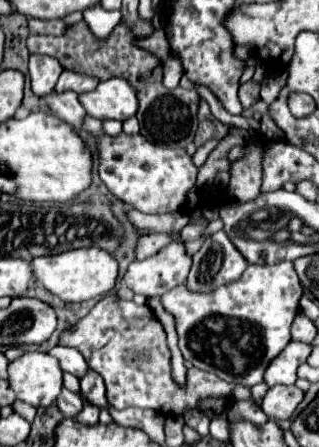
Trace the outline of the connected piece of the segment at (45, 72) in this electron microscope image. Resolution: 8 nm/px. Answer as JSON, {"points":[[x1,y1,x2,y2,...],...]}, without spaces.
{"points":[[31,54,31,58,29,58,29,76,31,76,33,92,39,98,45,98,45,96,53,94,61,72,63,72,63,68,55,58,43,56,43,54]]}

